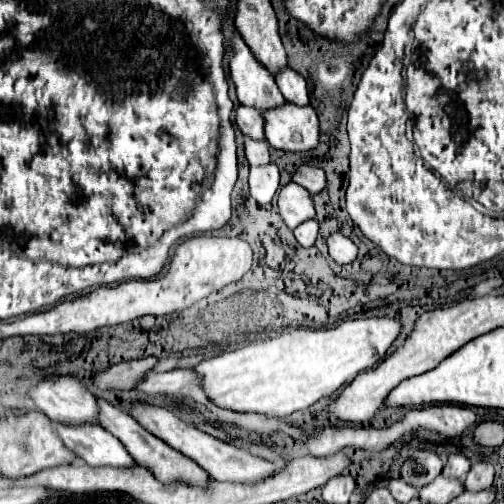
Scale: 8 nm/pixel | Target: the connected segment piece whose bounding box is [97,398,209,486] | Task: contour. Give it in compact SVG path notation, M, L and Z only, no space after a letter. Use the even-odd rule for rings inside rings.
M97 398L97 408L101 412L101 428L105 428L109 434L117 436L121 440L121 444L125 444L125 450L133 456L135 462L147 466L153 470L153 474L161 480L161 482L175 482L175 480L181 480L181 482L187 482L191 486L205 486L207 480L209 480L209 474L199 468L193 460L189 460L185 454L173 450L171 446L167 446L163 440L155 438L153 434L149 434L133 416L129 416L125 410L121 410L119 406L113 406L111 402L103 400L103 398Z

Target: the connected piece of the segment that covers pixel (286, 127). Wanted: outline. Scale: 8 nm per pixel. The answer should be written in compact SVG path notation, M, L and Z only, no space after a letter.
M285 104L265 112L265 136L283 152L307 152L319 144L319 120L311 106Z

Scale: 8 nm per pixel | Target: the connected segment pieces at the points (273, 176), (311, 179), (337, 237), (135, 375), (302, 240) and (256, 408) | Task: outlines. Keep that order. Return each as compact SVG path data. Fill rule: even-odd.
M275 164L267 166L251 166L249 174L249 190L251 196L259 204L269 204L279 190L279 170Z
M301 166L295 176L293 176L293 182L301 184L303 188L307 188L311 194L319 194L325 186L327 186L327 180L325 180L325 172L321 168L315 168L315 166Z
M335 232L329 236L327 240L329 246L329 256L337 262L337 264L351 264L357 258L357 246L353 244L351 238L343 236L341 232Z
M155 356L143 358L143 360L131 360L131 362L123 362L123 364L115 364L105 372L95 374L95 384L99 388L119 388L119 390L131 390L135 388L145 376L147 372L157 364Z
M309 220L309 222L299 224L299 226L293 230L293 234L295 234L295 238L297 238L297 242L299 242L301 246L311 248L311 246L315 244L315 240L317 240L317 230L319 230L317 220Z
M379 316L345 320L335 328L285 330L277 338L223 352L193 370L203 376L203 388L219 408L285 418L295 410L305 410L323 398L331 398L339 388L351 384L359 372L373 368L385 358L401 328L403 322L397 316Z

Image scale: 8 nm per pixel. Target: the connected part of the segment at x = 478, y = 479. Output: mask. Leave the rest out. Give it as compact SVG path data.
M475 462L465 478L465 488L467 490L485 490L493 484L493 464L489 462Z

